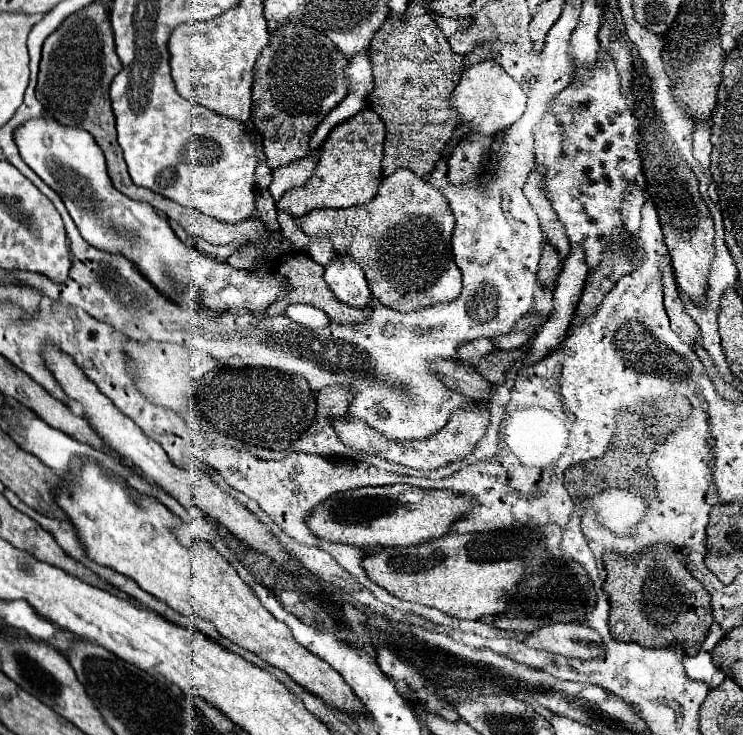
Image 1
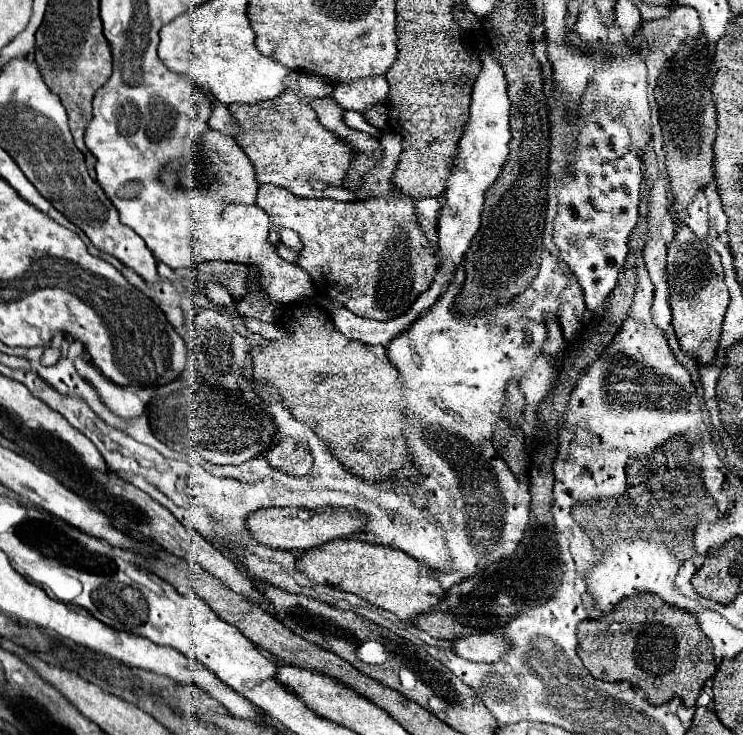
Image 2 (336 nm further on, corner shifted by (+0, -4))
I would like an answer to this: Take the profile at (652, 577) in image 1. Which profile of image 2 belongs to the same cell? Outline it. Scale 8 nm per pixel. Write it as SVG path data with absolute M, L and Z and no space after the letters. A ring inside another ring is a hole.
M656 595L626 597L612 611L604 613L600 619L584 619L578 625L578 657L582 659L584 667L590 669L590 673L596 679L630 681L636 687L644 689L648 701L652 703L664 703L678 695L682 697L684 705L692 707L706 679L716 673L712 643L700 629L696 615L684 609L672 607Z

